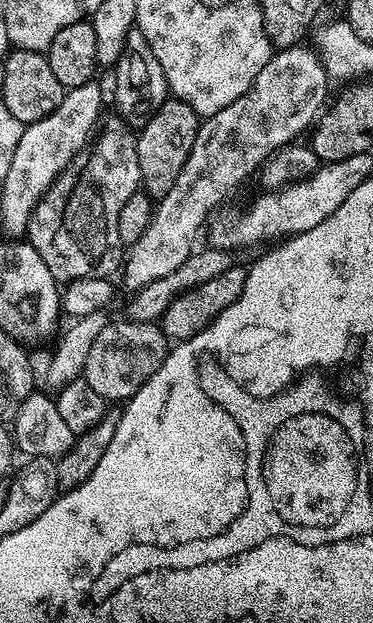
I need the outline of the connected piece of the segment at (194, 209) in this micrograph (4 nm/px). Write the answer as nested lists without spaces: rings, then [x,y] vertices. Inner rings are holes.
[[[304,44],[275,51],[268,62],[261,68],[253,80],[252,86],[231,105],[216,114],[203,119],[194,133],[192,148],[188,158],[177,175],[176,182],[166,195],[159,197],[154,209],[154,216],[149,222],[143,238],[129,247],[128,260],[123,261],[122,280],[130,292],[138,291],[149,282],[154,282],[182,266],[195,251],[198,230],[205,227],[209,216],[218,205],[242,180],[284,145],[299,139],[300,132],[309,129],[323,107],[328,77],[319,55]]]

